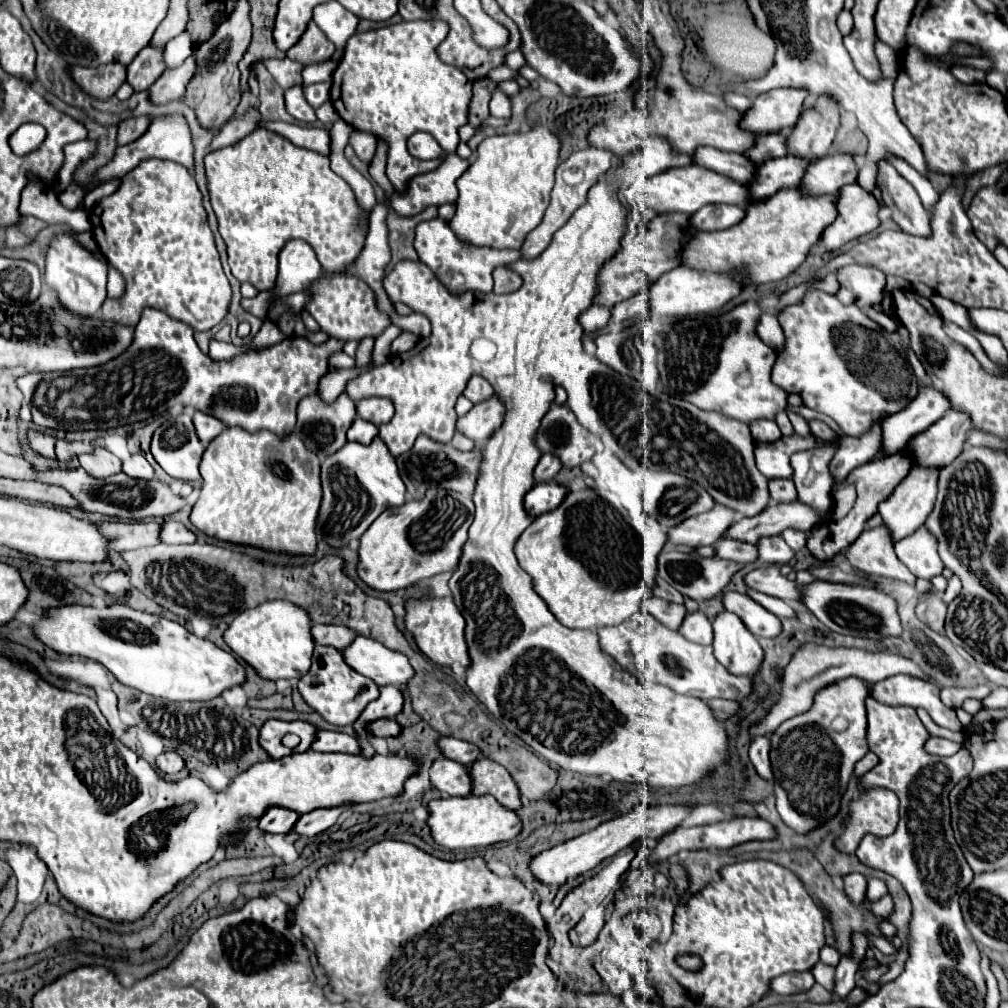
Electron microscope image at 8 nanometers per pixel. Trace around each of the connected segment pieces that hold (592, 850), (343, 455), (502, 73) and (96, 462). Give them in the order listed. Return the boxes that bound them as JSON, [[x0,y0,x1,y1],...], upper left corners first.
[[531,804,693,886],[315,436,405,550],[489,66,517,82],[79,448,121,478]]

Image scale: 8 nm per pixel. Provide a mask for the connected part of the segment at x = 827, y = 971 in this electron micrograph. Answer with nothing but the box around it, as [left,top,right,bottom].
[811,962,835,988]

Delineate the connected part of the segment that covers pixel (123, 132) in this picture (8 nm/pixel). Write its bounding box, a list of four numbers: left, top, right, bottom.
[119,116,151,144]

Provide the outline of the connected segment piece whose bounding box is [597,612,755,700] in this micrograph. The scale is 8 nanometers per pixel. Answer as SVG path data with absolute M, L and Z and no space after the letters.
M635 612L619 626L599 628L597 636L601 652L609 654L625 672L633 674L641 684L653 682L663 684L677 694L699 696L703 700L709 698L741 700L753 690L755 684L753 678L739 678L723 670L723 666L713 656L713 642L711 644L687 642L679 632L669 630L647 612Z

